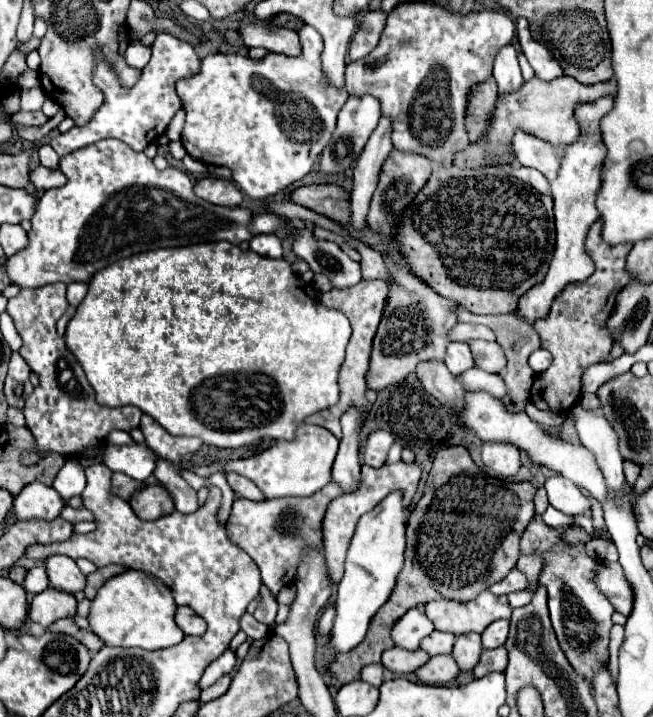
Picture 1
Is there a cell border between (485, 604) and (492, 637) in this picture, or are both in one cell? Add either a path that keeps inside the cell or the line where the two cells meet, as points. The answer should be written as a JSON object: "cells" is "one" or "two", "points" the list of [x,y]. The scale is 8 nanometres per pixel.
{"cells":"two","points":[[481,635],[493,622],[496,622],[500,619],[510,619]]}

